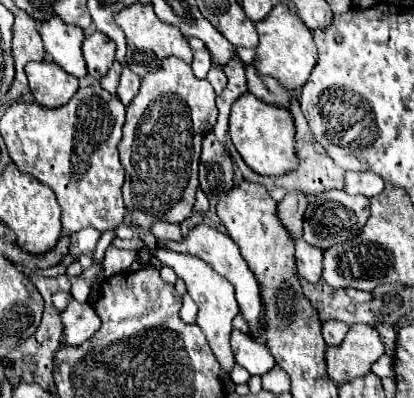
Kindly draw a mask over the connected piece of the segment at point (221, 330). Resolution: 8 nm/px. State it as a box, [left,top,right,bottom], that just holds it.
[153,250,239,372]

